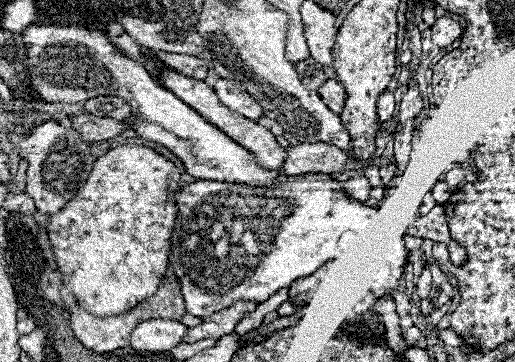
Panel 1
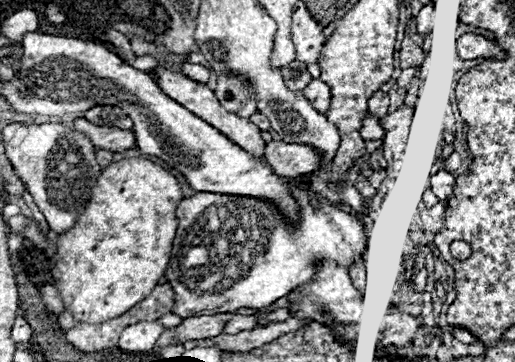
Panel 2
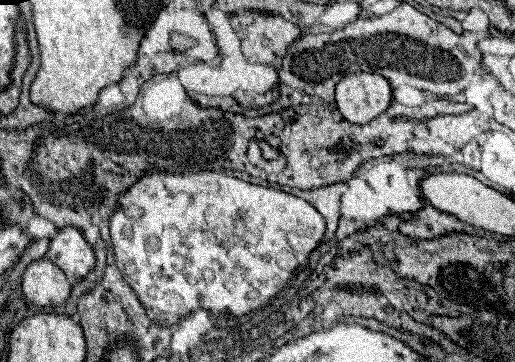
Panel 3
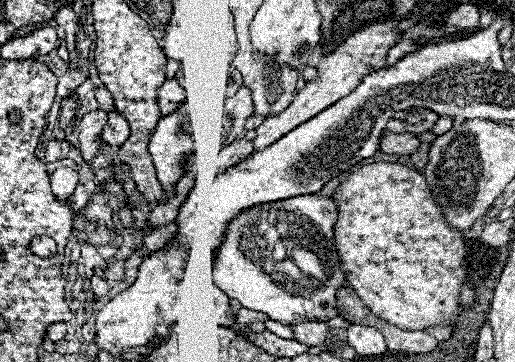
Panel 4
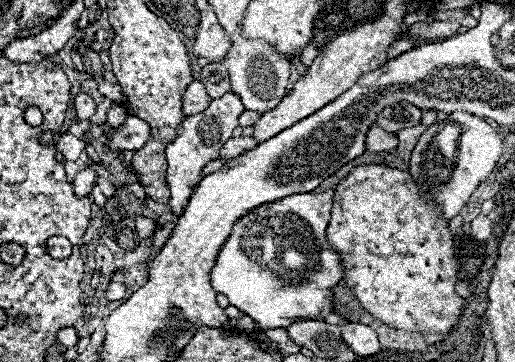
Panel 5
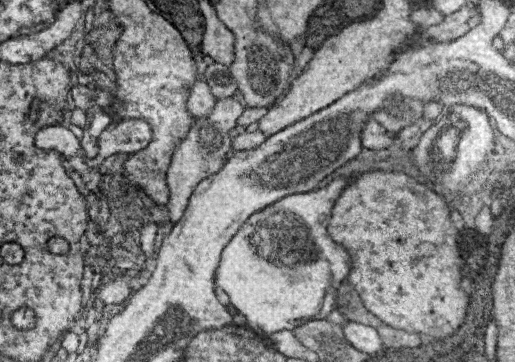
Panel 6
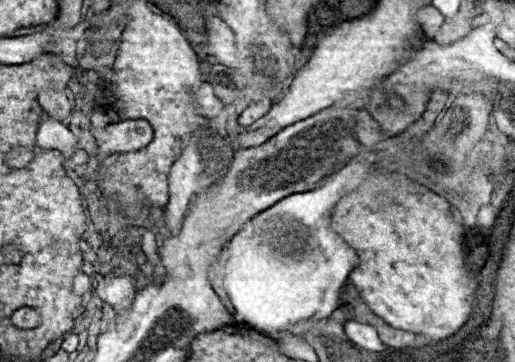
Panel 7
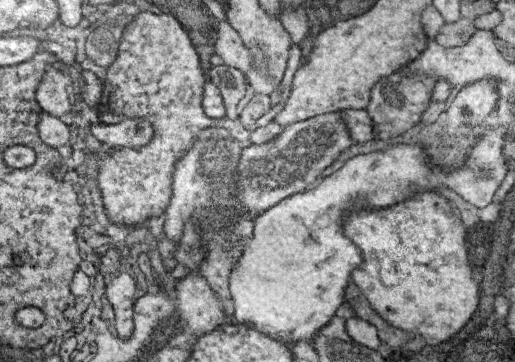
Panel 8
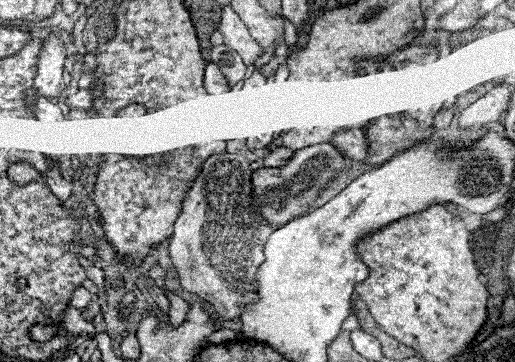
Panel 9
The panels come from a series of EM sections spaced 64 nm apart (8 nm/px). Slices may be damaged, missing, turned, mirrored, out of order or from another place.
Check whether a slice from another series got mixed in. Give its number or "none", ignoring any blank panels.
3

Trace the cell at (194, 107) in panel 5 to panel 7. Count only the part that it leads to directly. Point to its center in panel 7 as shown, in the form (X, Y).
(209, 105)

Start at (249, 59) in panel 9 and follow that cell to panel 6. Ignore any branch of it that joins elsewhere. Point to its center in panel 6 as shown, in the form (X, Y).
(219, 43)

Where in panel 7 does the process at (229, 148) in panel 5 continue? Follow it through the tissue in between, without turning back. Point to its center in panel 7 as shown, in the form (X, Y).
(256, 138)

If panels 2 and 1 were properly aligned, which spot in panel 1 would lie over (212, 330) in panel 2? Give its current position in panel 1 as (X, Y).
(223, 327)

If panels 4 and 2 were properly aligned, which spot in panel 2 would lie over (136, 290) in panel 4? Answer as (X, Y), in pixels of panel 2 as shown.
(352, 288)

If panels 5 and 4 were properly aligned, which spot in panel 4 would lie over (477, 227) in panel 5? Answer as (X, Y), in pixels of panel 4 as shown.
(496, 229)

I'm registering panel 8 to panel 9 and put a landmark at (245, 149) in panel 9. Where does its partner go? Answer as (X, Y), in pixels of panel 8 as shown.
(241, 126)

